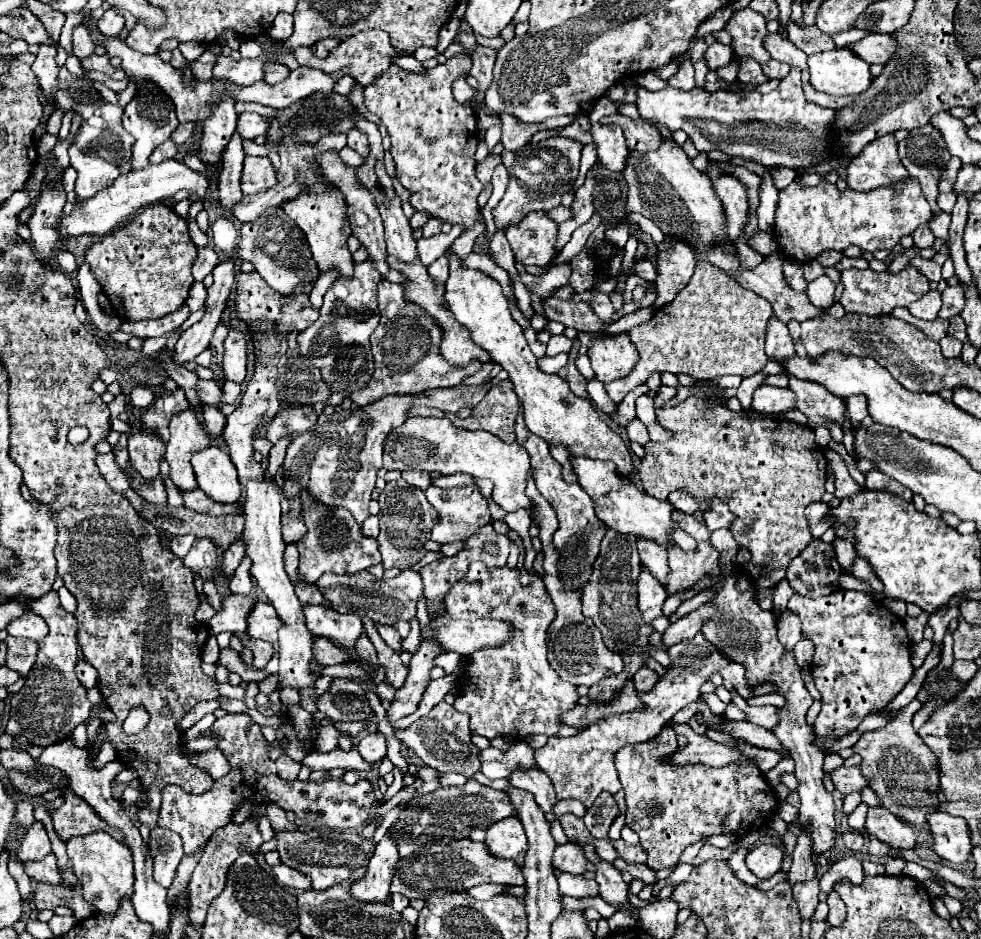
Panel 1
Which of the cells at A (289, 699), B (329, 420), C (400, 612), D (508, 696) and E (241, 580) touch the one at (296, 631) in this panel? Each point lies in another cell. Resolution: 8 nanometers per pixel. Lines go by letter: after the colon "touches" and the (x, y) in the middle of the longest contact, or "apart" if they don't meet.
A: touches (290, 687)
B: touches (281, 532)
C: apart
D: apart
E: touches (250, 570)

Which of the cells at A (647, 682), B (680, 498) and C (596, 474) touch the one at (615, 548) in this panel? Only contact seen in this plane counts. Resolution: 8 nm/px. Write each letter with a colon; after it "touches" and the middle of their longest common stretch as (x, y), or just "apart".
A: apart
B: apart
C: touches (622, 534)

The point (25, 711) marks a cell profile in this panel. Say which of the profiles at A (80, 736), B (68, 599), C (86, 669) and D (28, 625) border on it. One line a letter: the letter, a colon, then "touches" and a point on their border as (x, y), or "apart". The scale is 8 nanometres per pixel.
A: touches (77, 725)
B: touches (62, 605)
C: touches (77, 677)
D: touches (46, 624)

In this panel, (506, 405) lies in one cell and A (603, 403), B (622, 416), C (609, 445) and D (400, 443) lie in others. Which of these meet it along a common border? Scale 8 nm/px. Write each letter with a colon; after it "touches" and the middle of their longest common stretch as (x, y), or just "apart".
A: apart
B: apart
C: touches (515, 391)
D: touches (484, 430)

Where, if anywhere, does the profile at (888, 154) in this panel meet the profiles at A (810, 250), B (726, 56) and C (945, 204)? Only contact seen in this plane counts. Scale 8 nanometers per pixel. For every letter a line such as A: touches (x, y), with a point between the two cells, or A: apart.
A: touches (878, 188)
B: apart
C: apart

